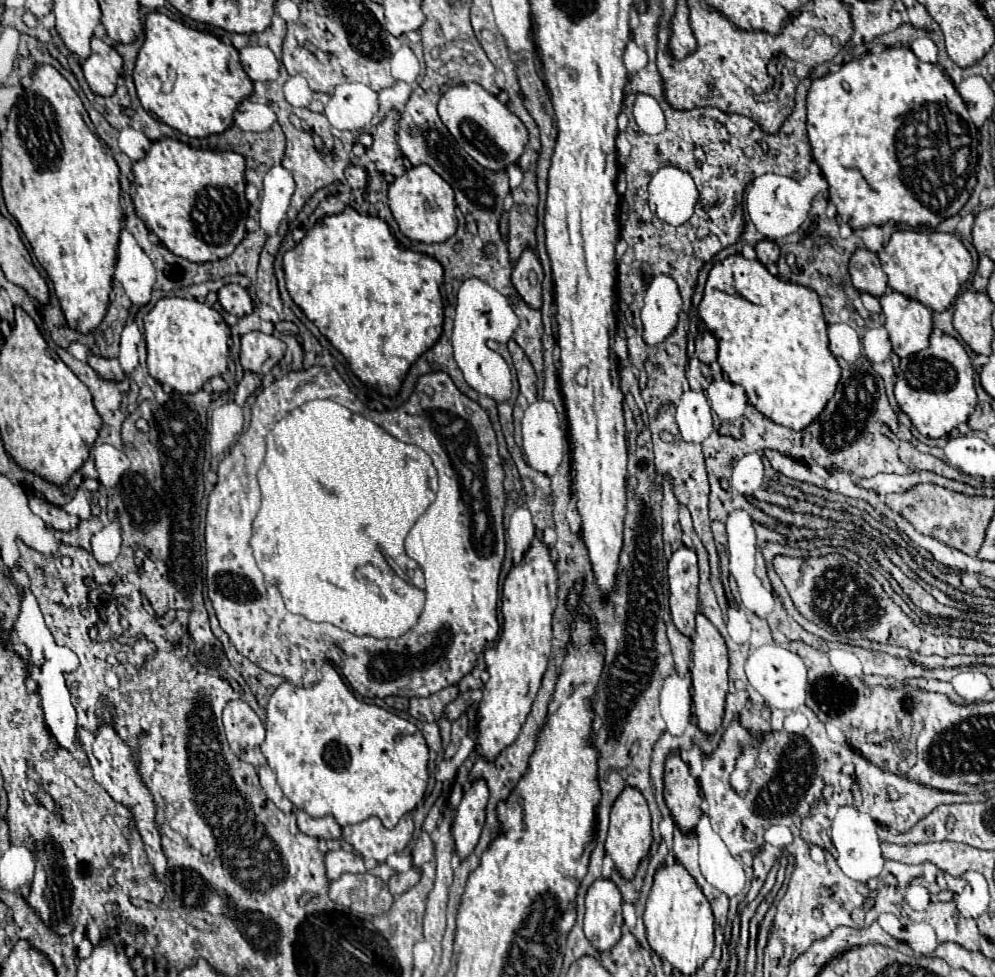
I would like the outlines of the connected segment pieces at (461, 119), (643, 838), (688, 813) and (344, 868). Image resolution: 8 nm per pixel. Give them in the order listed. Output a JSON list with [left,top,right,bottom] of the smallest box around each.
[[438,84,528,172],[604,786,652,880],[664,754,702,834],[324,850,366,880]]

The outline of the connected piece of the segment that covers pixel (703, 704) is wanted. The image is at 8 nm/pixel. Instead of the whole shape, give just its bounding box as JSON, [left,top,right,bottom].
[692,612,728,734]

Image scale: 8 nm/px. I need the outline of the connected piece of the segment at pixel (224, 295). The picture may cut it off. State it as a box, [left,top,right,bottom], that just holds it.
[218,284,252,318]

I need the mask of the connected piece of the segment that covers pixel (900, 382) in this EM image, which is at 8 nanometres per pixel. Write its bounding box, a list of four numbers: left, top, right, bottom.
[896,332,976,438]

